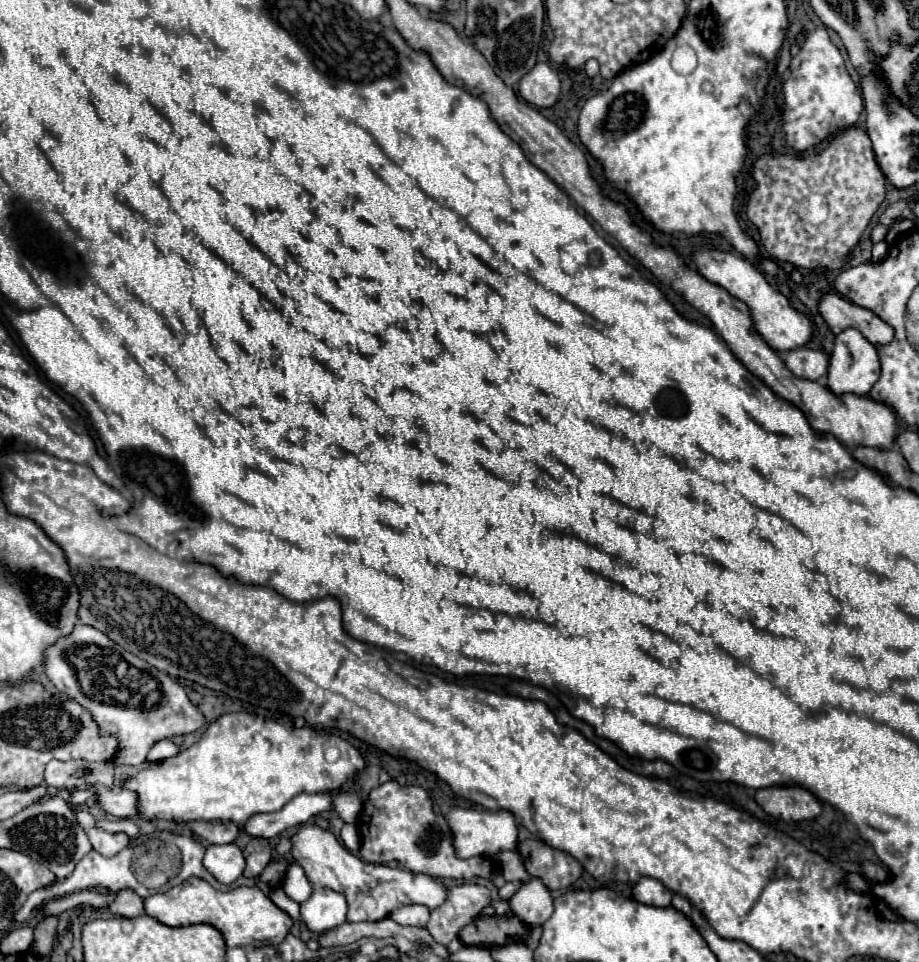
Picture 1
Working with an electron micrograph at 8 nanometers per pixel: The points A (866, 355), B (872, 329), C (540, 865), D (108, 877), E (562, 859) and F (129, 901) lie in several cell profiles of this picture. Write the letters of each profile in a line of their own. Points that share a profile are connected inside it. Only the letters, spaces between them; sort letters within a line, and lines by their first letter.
A
B
C E
D
F

